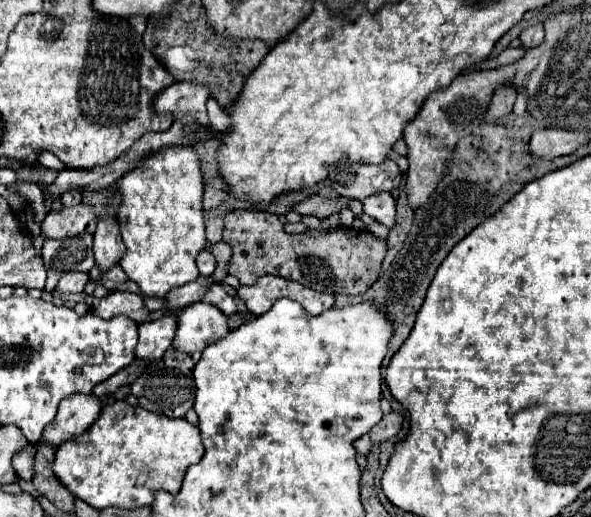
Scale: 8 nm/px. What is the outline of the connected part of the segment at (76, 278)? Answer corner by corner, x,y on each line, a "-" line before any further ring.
66,273
62,275
62,279
56,285
58,293
82,293
84,285
88,283
88,273

